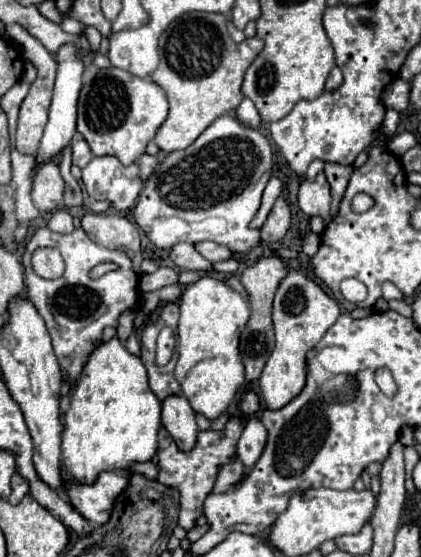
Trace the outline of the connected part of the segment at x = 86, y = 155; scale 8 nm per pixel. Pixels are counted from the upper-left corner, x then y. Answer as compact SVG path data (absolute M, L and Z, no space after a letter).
M78 138L72 142L72 164L76 164L78 168L84 168L88 162L92 160L92 150L86 144L84 138Z

